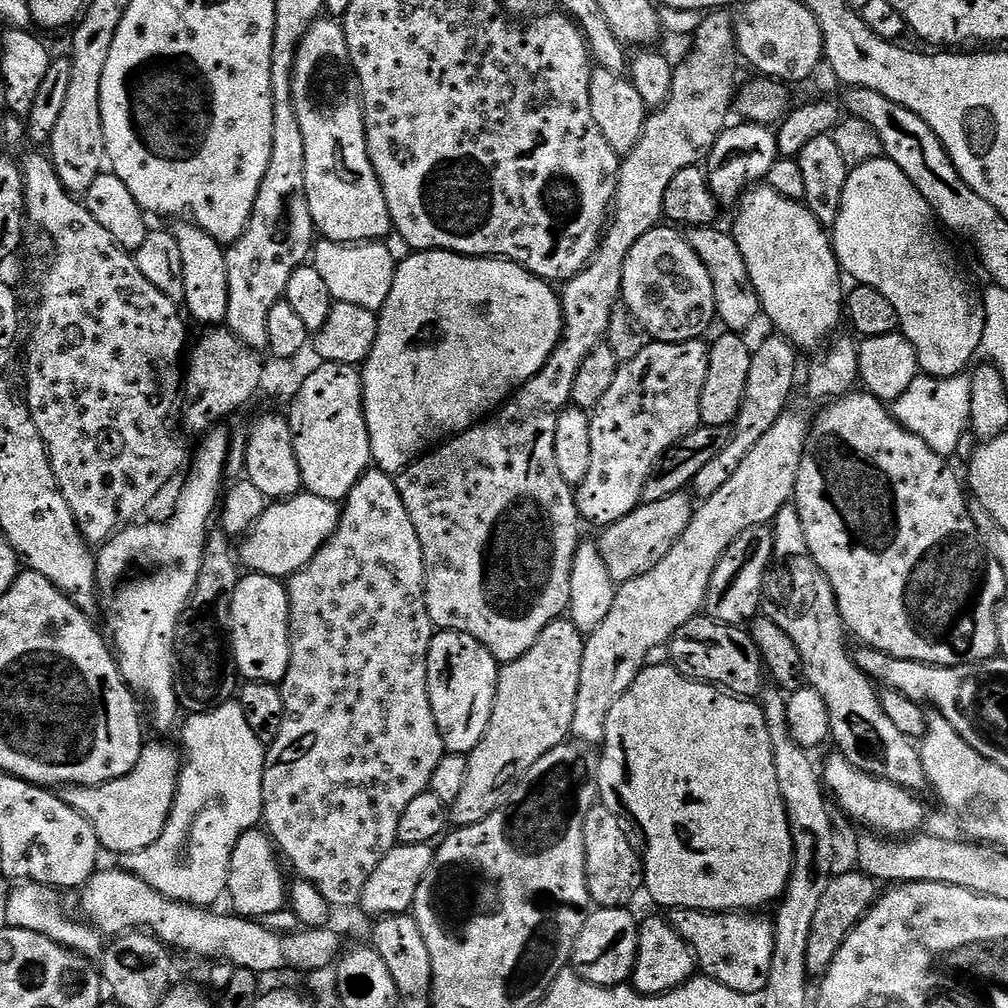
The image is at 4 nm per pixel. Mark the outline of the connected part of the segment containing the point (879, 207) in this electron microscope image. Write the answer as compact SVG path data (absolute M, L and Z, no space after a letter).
M887 158L871 160L849 171L846 186L842 190L842 206L838 210L838 218L835 224L831 225L830 228L832 249L836 252L836 261L840 263L843 275L845 277L853 276L853 281L856 284L865 284L874 290L878 290L878 294L885 296L894 305L900 323L898 331L910 342L910 346L914 346L914 354L918 358L920 371L923 375L933 376L934 378L954 378L969 371L968 363L975 358L980 343L986 340L984 333L986 330L986 314L984 313L984 298L981 289L976 289L972 285L971 278L964 273L959 258L952 253L952 248L944 241L943 235L945 236L945 233L942 231L936 217L932 215L926 198L922 198L922 194L918 194L914 182L910 182L910 178L906 178L906 174L902 174L902 170L898 170L898 166L893 160Z

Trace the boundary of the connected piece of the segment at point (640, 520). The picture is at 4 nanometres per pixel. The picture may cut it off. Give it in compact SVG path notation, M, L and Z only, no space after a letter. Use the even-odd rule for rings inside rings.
M687 491L670 494L670 498L662 498L662 502L641 503L626 518L607 525L598 539L598 547L602 554L602 562L606 562L606 570L610 570L610 578L619 586L646 574L646 570L654 570L666 554L670 554L674 542L686 534L686 526L690 526L694 511L693 497Z

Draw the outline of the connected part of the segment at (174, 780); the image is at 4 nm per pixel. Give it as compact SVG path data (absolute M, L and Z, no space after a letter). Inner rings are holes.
M148 742L140 751L138 762L130 774L105 784L95 784L93 788L68 786L63 789L62 795L66 806L78 810L78 814L94 826L101 849L105 853L117 852L117 857L123 858L130 852L141 852L146 850L146 846L154 846L162 830L166 830L178 790L181 767L182 752L177 745L175 748L172 744Z

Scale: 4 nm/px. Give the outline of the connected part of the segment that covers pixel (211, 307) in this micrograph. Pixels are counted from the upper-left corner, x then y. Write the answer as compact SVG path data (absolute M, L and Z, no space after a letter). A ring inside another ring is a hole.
M176 222L171 225L170 231L174 239L178 242L178 251L182 258L182 290L184 298L183 307L188 307L187 315L197 320L203 326L220 326L228 319L228 307L230 306L230 278L226 270L226 248L225 245L218 243L210 234L206 234L195 222L187 222L188 224L180 224L184 222Z

